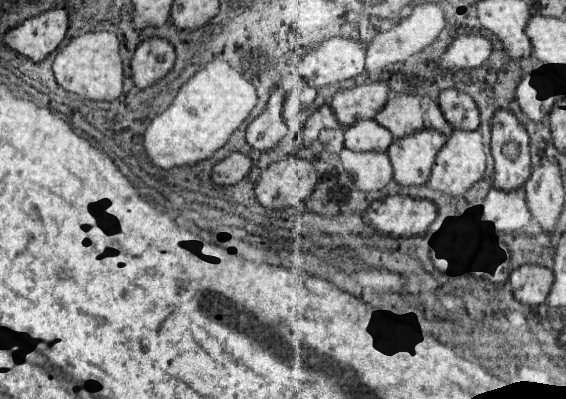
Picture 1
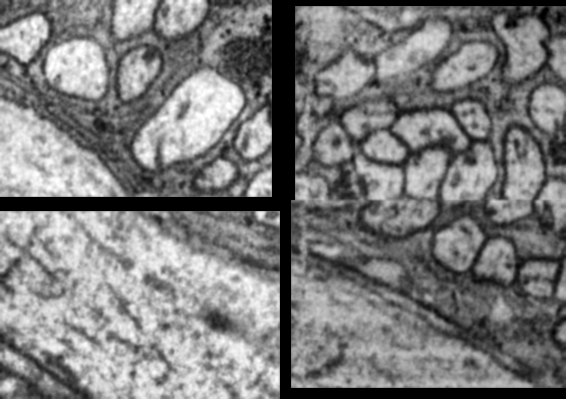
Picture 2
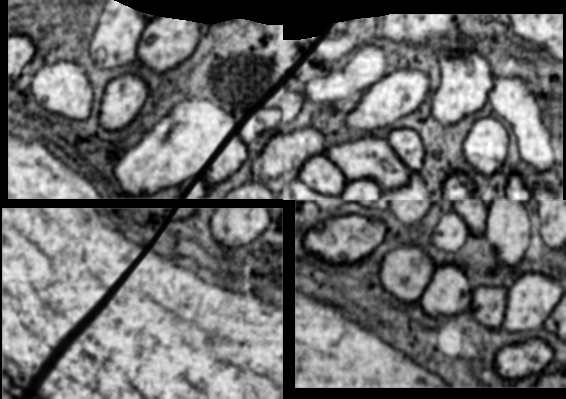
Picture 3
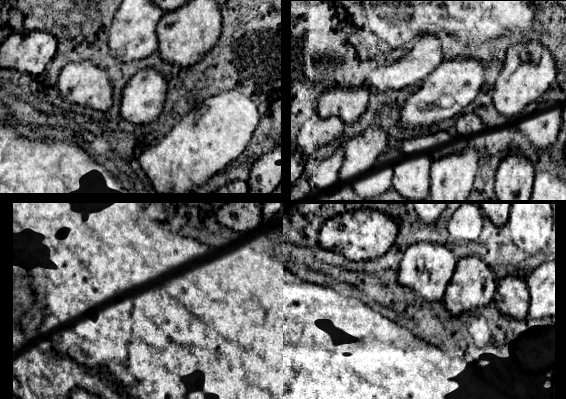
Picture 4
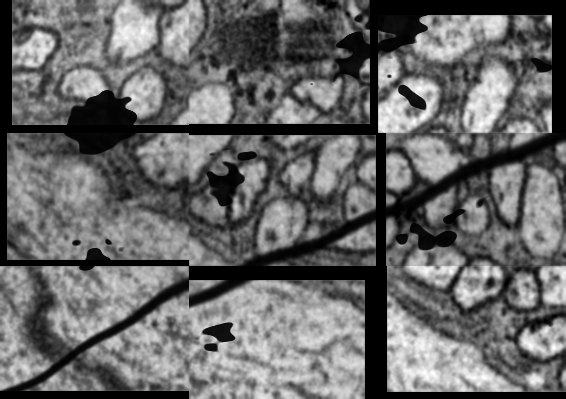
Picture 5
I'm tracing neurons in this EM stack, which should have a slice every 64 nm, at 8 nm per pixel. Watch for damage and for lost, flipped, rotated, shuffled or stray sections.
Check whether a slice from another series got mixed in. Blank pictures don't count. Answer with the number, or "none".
none

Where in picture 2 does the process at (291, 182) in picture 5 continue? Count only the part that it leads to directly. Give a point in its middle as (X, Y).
(333, 146)

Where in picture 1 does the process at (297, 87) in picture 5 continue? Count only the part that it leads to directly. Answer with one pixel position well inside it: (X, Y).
(337, 60)

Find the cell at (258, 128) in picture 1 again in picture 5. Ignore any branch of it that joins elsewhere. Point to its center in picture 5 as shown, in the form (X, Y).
(250, 179)

